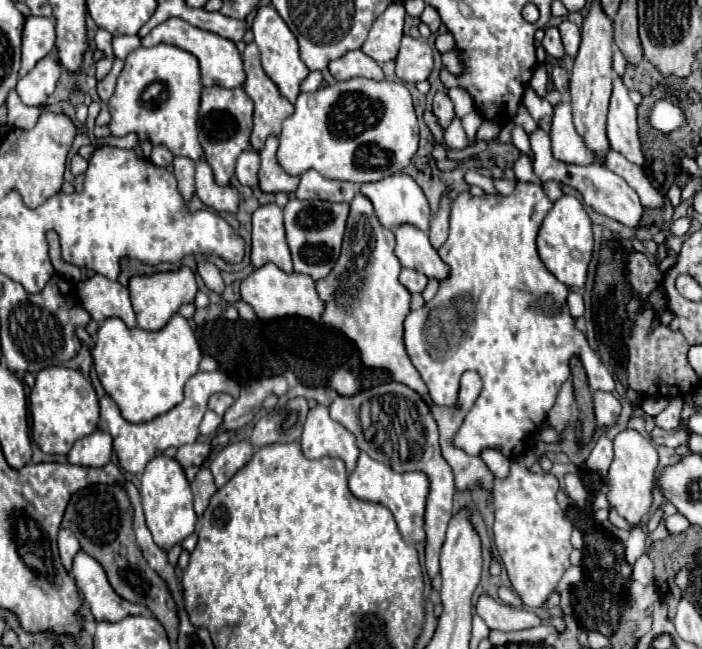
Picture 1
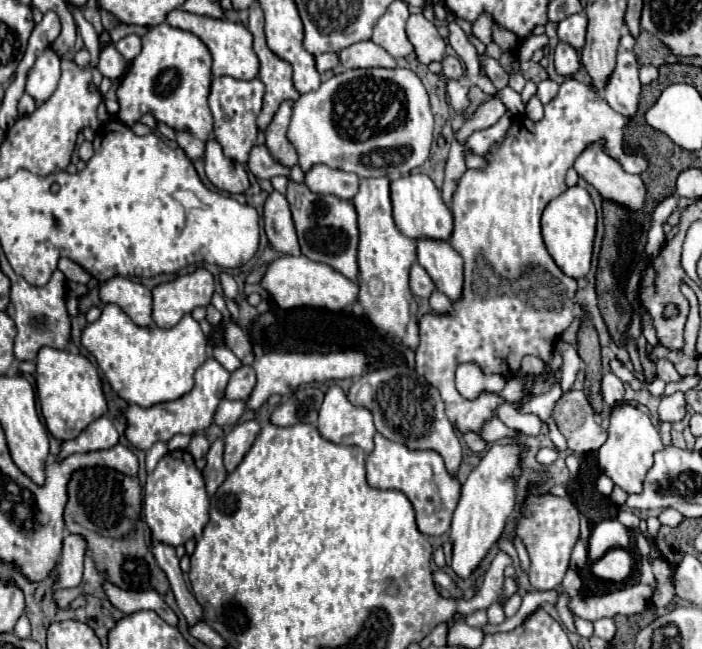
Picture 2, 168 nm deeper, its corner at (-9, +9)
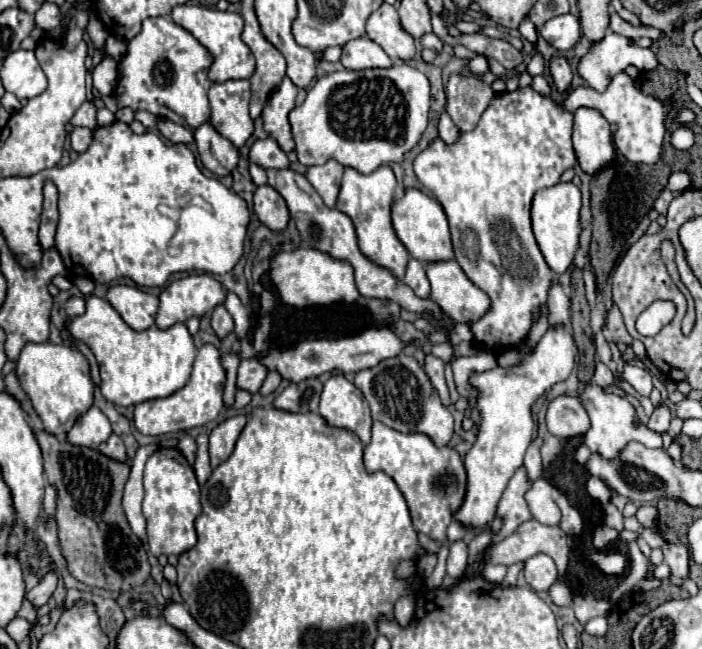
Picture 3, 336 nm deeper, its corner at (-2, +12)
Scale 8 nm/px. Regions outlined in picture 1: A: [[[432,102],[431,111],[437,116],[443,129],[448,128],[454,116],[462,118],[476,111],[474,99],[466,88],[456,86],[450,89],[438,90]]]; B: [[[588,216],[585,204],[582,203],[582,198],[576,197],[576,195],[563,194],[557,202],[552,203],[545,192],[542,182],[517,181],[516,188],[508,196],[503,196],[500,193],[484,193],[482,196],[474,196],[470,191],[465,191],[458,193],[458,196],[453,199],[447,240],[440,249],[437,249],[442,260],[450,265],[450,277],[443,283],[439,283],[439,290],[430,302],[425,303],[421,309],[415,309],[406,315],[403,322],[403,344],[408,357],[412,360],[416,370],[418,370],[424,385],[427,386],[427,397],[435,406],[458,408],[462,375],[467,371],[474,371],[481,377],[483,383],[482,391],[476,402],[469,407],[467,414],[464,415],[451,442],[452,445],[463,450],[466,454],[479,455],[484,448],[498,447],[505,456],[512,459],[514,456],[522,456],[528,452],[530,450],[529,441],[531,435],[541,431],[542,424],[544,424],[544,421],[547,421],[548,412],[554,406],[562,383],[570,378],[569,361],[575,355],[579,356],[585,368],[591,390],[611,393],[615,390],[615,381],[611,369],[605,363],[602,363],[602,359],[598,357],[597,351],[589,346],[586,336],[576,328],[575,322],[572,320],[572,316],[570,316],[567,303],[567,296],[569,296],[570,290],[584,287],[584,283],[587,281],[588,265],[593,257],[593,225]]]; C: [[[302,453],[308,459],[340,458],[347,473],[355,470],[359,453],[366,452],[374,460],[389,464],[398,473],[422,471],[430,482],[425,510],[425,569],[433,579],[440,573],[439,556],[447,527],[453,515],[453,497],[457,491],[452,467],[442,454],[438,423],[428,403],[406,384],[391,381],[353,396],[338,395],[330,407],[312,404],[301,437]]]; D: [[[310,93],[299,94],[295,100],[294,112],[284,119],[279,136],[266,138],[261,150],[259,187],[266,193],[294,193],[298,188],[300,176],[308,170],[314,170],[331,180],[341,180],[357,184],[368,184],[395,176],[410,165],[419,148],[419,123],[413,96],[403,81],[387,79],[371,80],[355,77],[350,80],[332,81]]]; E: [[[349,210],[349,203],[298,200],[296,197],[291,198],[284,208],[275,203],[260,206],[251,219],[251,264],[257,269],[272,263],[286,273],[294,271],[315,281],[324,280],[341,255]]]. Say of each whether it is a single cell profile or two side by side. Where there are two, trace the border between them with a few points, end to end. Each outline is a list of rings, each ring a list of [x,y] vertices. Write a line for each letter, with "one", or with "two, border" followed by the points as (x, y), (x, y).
A: two, border (447, 89), (446, 92), (453, 103), (455, 115)
B: two, border (553, 203), (539, 225), (535, 242), (536, 251), (543, 265), (569, 290)
C: two, border (329, 407), (329, 414), (353, 434), (360, 451)
D: two, border (279, 136), (276, 151), (277, 161), (285, 171), (299, 176)
E: two, border (283, 208), (283, 228), (293, 270)

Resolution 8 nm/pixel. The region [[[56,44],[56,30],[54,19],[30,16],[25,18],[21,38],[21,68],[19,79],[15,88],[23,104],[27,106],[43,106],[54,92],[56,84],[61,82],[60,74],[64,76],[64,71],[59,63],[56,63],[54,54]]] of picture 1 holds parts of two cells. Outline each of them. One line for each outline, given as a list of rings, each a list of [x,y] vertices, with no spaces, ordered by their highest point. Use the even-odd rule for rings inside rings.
[[[30,16],[25,18],[21,38],[21,68],[19,75],[28,74],[39,60],[54,53],[56,30],[54,19]]]
[[[51,53],[44,56],[36,63],[36,66],[24,75],[19,77],[16,93],[20,96],[23,104],[27,106],[43,106],[54,92],[56,84],[61,82],[60,74],[64,71],[55,60],[56,54]]]

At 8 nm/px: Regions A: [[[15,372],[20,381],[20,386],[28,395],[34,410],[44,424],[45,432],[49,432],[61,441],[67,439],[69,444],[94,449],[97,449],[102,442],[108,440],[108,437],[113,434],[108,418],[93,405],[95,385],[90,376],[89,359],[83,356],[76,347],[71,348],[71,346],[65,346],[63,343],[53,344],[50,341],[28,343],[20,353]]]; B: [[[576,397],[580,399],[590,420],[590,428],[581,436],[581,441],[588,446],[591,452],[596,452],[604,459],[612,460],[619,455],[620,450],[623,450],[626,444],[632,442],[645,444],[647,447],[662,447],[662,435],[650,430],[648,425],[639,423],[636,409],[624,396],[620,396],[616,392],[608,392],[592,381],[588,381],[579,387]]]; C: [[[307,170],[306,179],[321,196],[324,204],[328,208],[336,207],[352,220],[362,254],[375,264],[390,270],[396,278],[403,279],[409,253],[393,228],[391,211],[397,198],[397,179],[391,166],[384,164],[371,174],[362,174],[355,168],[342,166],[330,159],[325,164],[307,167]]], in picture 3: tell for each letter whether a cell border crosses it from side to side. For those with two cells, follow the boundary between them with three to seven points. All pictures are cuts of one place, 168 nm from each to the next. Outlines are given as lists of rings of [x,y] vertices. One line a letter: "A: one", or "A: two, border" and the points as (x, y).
A: two, border (93, 405), (67, 431), (67, 438)
B: one
C: two, border (345, 166), (339, 186), (335, 206)

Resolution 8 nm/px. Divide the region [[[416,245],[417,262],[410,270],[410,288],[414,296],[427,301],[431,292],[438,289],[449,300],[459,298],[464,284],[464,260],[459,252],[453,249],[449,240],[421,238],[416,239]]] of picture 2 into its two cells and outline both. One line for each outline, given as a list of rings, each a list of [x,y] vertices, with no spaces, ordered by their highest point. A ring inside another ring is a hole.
[[[429,238],[416,239],[417,261],[421,264],[436,289],[456,300],[462,294],[464,284],[464,260],[453,249],[449,240]]]
[[[418,263],[413,264],[410,270],[410,288],[416,298],[427,301],[431,292],[436,289],[435,283],[432,283],[431,276],[428,275],[424,267]]]

